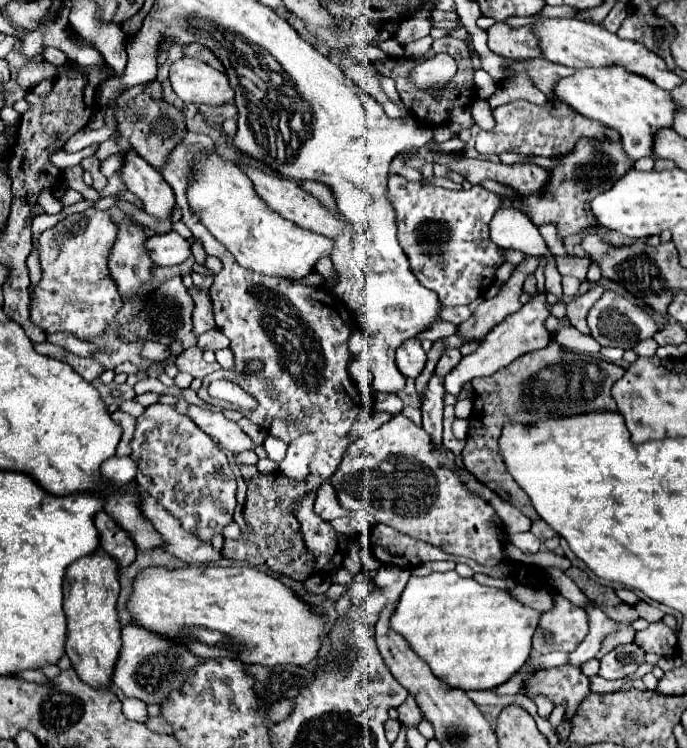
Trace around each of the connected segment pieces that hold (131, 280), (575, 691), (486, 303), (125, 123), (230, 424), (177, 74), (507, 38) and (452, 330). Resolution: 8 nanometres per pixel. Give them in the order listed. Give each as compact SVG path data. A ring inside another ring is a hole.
M127 216L125 222L119 224L117 240L107 258L109 276L117 284L119 292L127 296L153 278L153 262L145 252L145 240L147 236L139 228L139 224L131 216Z
M569 664L535 672L525 682L525 690L529 692L529 698L535 698L537 694L545 694L555 704L567 702L569 718L575 714L581 700L591 692L589 680L587 680L587 676L583 676L581 668L569 666Z
M527 256L523 262L519 262L507 282L501 284L497 296L483 300L469 320L459 324L459 334L465 338L483 338L499 320L507 318L511 312L517 312L521 304L521 286L527 274L533 274L539 266L539 256Z
M143 84L129 88L117 100L117 124L119 124L117 130L121 132L123 138L127 138L131 142L133 150L157 170L163 168L163 160L167 160L167 156L171 154L171 148L175 148L175 144L179 144L179 140L183 140L183 132L187 132L183 110L175 108L173 104L169 104L165 100L151 100L151 96L147 96L147 88L143 88ZM139 110L143 112L143 116L137 116Z
M191 406L189 408L189 418L205 432L209 434L223 450L229 450L233 454L251 450L257 454L257 458L267 458L265 448L255 444L233 420L227 420L223 414L219 412L211 412L199 406Z
M179 58L173 62L169 82L183 102L197 106L223 106L233 102L233 88L227 76L195 58Z
M505 22L493 24L489 28L489 48L507 60L541 58L539 44L535 44L535 36L531 36L531 26L513 28Z
M439 320L439 324L431 324L431 328L427 328L427 332L423 332L423 336L415 336L417 340L441 340L441 338L447 338L451 334L457 334L457 324L451 324L451 322L443 322Z

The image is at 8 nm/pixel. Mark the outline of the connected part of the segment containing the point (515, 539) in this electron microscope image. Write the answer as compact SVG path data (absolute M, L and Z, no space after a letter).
M531 532L511 534L509 540L511 540L511 544L515 544L521 552L527 552L527 554L535 554L535 552L539 550L539 546L541 546L541 540L539 540L535 534L531 534Z

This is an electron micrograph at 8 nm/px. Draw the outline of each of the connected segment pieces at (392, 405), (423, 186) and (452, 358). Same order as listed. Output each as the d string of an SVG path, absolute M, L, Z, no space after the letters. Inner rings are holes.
M375 394L375 410L381 412L391 412L391 414L399 414L403 408L403 400L397 394Z
M401 176L389 178L389 200L397 212L397 228L399 228L399 244L411 262L411 270L417 280L433 290L439 296L443 306L463 306L471 304L479 296L485 294L485 288L495 280L495 270L503 264L503 252L489 238L489 222L493 214L501 206L501 198L493 192L487 192L481 186L473 186L471 190L447 190L423 180L411 182Z
M447 348L447 350L443 352L443 356L441 356L441 360L437 362L435 374L439 374L439 376L447 376L447 374L459 364L461 358L463 358L463 356L461 356L461 352L459 352L457 348Z

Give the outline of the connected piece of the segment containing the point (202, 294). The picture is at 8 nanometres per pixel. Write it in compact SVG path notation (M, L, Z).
M193 286L191 296L195 300L195 310L193 310L193 330L195 334L203 334L211 328L215 328L215 320L213 320L213 312L211 312L211 296L207 290L201 290L197 286Z

